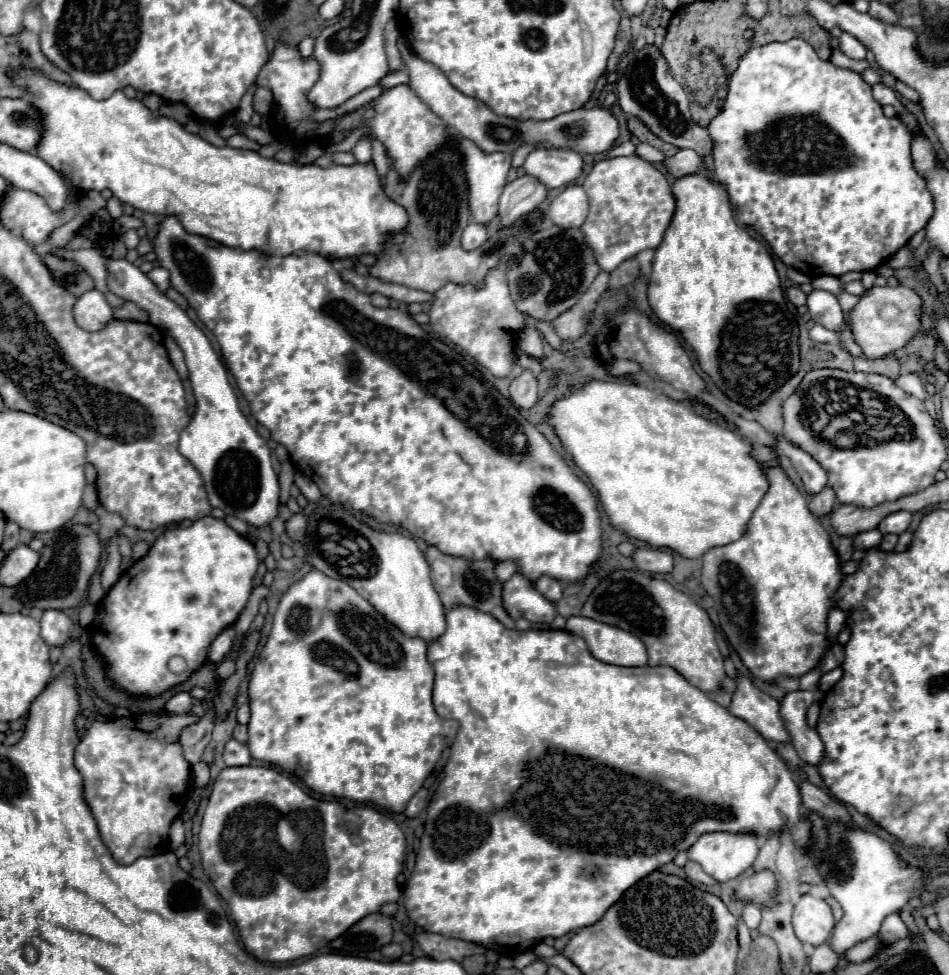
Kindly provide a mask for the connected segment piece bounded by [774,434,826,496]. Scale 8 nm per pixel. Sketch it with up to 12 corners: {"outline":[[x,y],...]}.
{"outline":[[776,438],[810,496],[826,486],[824,468],[808,452]]}

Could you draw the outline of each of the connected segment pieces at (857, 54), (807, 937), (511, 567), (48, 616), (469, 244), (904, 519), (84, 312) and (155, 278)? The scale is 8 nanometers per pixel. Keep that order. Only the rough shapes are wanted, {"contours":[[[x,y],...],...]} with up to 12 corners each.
{"contours":[[[842,32],[840,50],[854,60],[864,60],[866,48],[852,34]],[[804,894],[792,926],[818,946],[832,936],[834,916],[822,898]],[[514,560],[496,564],[500,582],[510,580],[518,572]],[[46,610],[40,636],[50,648],[64,646],[74,630],[62,610]],[[468,224],[462,246],[476,250],[486,242],[486,226]],[[910,512],[886,516],[878,530],[882,534],[902,534],[912,522]],[[96,288],[76,298],[72,316],[96,332],[112,320],[112,308]],[[156,266],[148,278],[162,290],[170,286],[168,270]]]}

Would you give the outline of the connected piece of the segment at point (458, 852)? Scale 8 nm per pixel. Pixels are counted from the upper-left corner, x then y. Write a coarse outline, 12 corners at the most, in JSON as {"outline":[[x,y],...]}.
{"outline":[[460,604],[408,918],[506,956],[704,832],[806,846],[674,668]]}

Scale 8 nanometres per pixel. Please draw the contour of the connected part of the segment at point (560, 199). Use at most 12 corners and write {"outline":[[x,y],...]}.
{"outline":[[566,186],[548,208],[560,228],[580,228],[588,216],[588,194]]}

